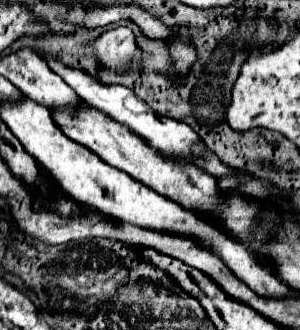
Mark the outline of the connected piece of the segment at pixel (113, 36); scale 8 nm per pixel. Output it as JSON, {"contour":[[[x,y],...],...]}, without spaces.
{"contour":[[[117,27],[109,29],[103,33],[97,41],[91,43],[91,47],[97,51],[97,57],[115,69],[127,67],[127,65],[137,65],[141,51],[135,45],[135,37],[131,29],[127,27]]]}

